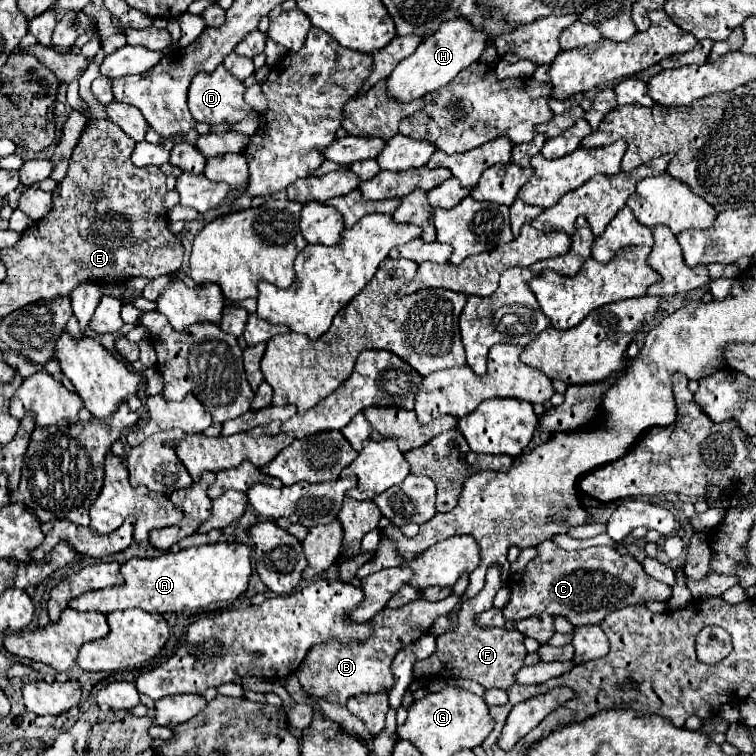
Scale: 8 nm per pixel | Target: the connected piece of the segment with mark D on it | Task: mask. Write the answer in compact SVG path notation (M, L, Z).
M217 66L217 70L213 74L197 74L191 80L189 100L187 100L189 110L195 118L195 122L205 122L209 126L223 124L223 122L237 124L251 112L251 106L243 100L245 90L247 88L243 86L243 82L239 78L233 78L233 74L229 74L229 70L225 70L225 66Z

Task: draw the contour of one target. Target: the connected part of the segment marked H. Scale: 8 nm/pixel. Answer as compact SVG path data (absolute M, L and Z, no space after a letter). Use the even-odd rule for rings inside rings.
M465 18L443 22L437 34L431 34L429 38L421 40L417 50L397 64L397 68L391 72L387 80L387 92L401 102L411 102L415 98L425 96L427 92L435 92L441 86L449 84L463 68L477 62L485 46L487 46L485 30L473 30L473 26L465 22Z

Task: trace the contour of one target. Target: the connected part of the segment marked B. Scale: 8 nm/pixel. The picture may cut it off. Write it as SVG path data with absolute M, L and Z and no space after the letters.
M447 596L445 600L439 602L427 602L425 598L419 598L397 610L385 608L381 610L381 614L371 618L375 630L367 642L357 642L349 646L337 642L325 642L313 646L305 656L305 662L301 662L301 666L297 668L297 678L301 682L301 688L309 696L319 696L339 706L347 706L347 700L359 696L361 692L363 694L389 692L395 684L391 662L397 656L397 652L407 646L413 646L427 632L425 628L433 624L437 616L449 614L457 602L459 596Z

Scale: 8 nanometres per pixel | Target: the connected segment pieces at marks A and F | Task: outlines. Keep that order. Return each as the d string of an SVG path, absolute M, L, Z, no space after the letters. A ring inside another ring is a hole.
M217 542L217 544L205 544L197 548L187 548L179 552L167 552L159 558L133 558L121 566L121 574L125 578L125 584L111 586L103 590L87 592L85 596L73 598L69 602L69 608L81 610L81 612L101 612L111 614L115 610L127 610L127 608L141 608L145 612L183 612L183 610L197 610L203 606L209 606L211 602L223 602L223 600L237 600L249 584L251 576L251 546L249 544L237 544L237 542Z
M491 566L487 570L487 580L483 590L463 602L461 612L459 612L459 628L455 632L437 636L437 650L435 654L431 654L427 660L421 660L415 664L415 678L417 676L433 676L433 678L471 678L475 682L489 684L489 682L499 682L499 680L507 680L513 678L513 674L523 666L523 658L525 658L525 646L523 646L523 634L517 630L505 630L505 628L479 628L473 618L475 614L489 610L493 607L493 600L497 590L503 586L501 578L499 578L499 566Z

